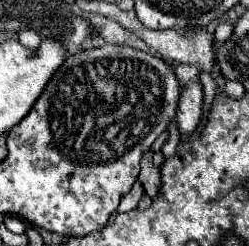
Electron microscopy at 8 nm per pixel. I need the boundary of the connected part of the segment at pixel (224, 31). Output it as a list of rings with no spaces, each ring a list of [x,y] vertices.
[[[219,23],[217,29],[215,29],[213,49],[219,49],[219,45],[223,45],[223,41],[227,41],[231,37],[231,31],[233,31],[233,25],[231,23]]]

